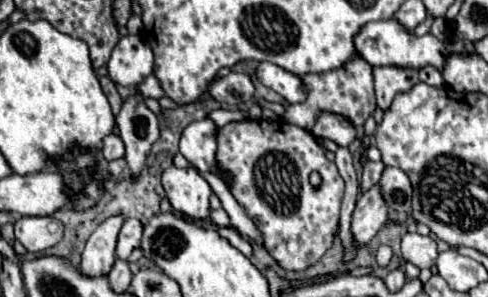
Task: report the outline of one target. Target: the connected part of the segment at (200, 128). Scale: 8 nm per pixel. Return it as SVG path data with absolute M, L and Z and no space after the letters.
M212 118L192 122L186 126L180 138L182 156L200 172L212 172L222 180L232 180L232 174L226 174L216 160L216 124Z

